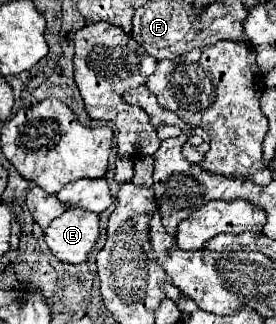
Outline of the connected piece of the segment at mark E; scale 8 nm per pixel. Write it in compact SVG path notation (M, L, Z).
M67 208L45 230L45 244L59 262L79 264L99 238L99 216L83 208Z

